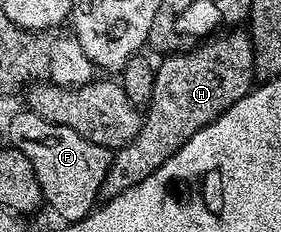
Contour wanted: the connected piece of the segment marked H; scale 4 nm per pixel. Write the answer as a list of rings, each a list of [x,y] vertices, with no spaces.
[[[245,31],[224,33],[214,35],[183,53],[170,53],[162,60],[165,61],[162,65],[156,66],[154,93],[147,104],[150,113],[144,114],[139,135],[135,135],[135,139],[131,139],[131,143],[127,143],[113,153],[113,162],[103,179],[102,198],[114,197],[143,183],[143,179],[147,179],[147,175],[151,175],[163,162],[171,159],[171,155],[175,155],[179,151],[179,147],[183,147],[183,143],[187,143],[187,139],[191,139],[191,135],[195,135],[200,129],[207,127],[215,118],[223,115],[223,111],[227,111],[232,105],[239,103],[239,99],[243,99],[249,94],[249,90],[254,88],[253,40]]]

